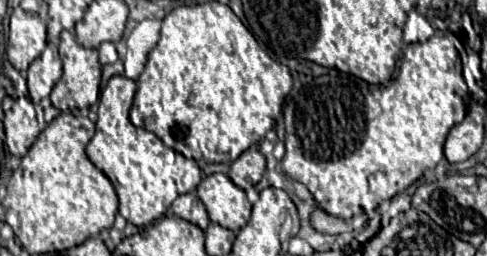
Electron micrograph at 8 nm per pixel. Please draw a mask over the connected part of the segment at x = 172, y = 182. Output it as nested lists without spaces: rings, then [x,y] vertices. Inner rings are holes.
[[[122,75],[110,77],[100,93],[96,133],[86,145],[86,155],[112,181],[120,199],[120,215],[136,227],[146,227],[166,213],[174,197],[195,190],[203,174],[195,160],[164,147],[156,135],[130,123],[128,111],[132,107],[134,91],[136,81]]]

